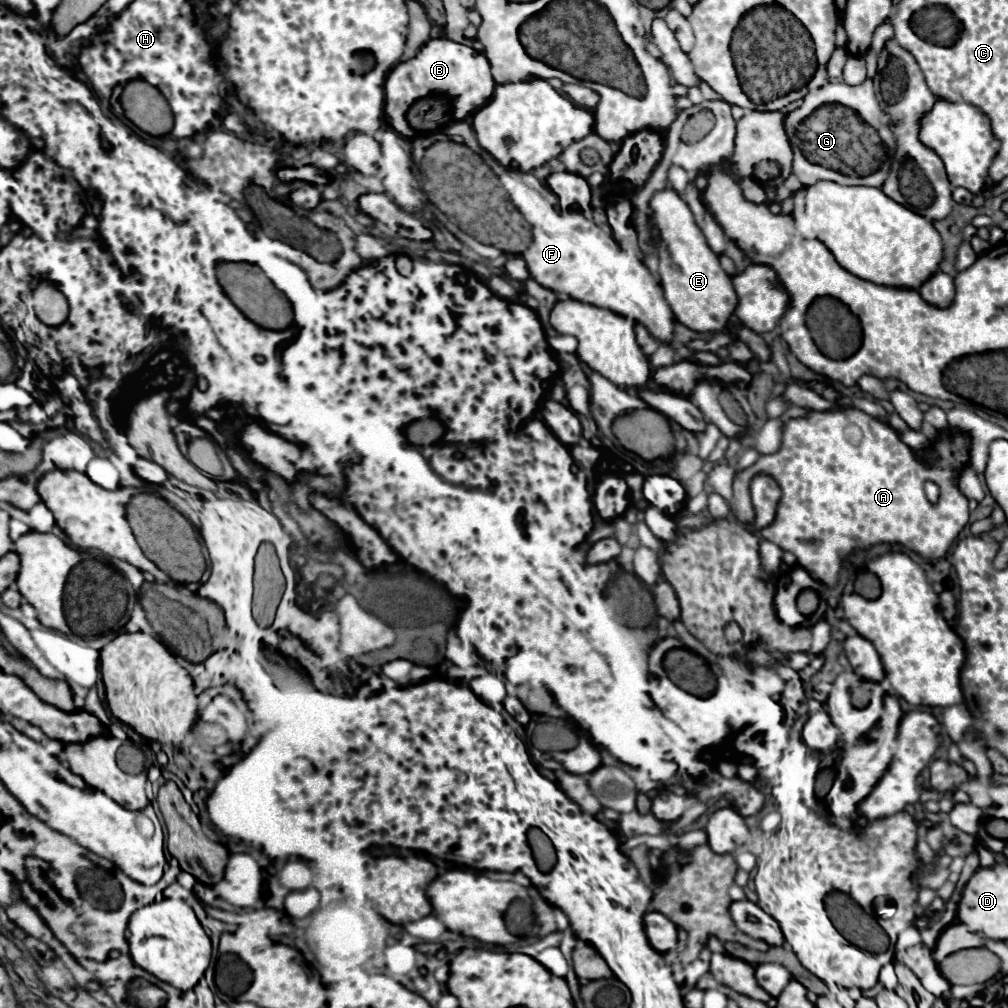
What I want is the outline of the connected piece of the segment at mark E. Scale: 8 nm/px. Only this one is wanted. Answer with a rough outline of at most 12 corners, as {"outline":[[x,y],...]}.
{"outline":[[674,190],[652,196],[676,320],[720,332],[738,296]]}

